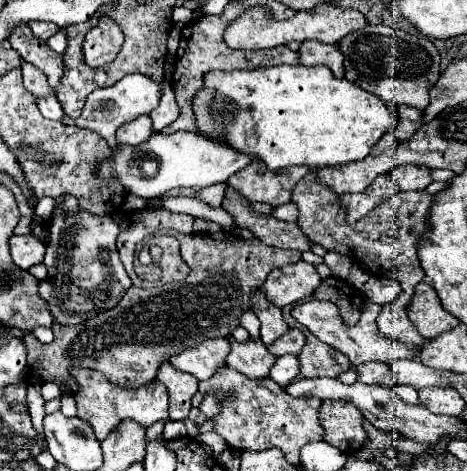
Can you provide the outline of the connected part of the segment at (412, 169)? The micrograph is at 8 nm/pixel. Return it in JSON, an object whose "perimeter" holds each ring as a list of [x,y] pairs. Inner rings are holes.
{"perimeter":[[[396,166],[390,172],[396,182],[400,184],[400,190],[424,190],[432,178],[428,168],[418,168],[418,166]]]}

